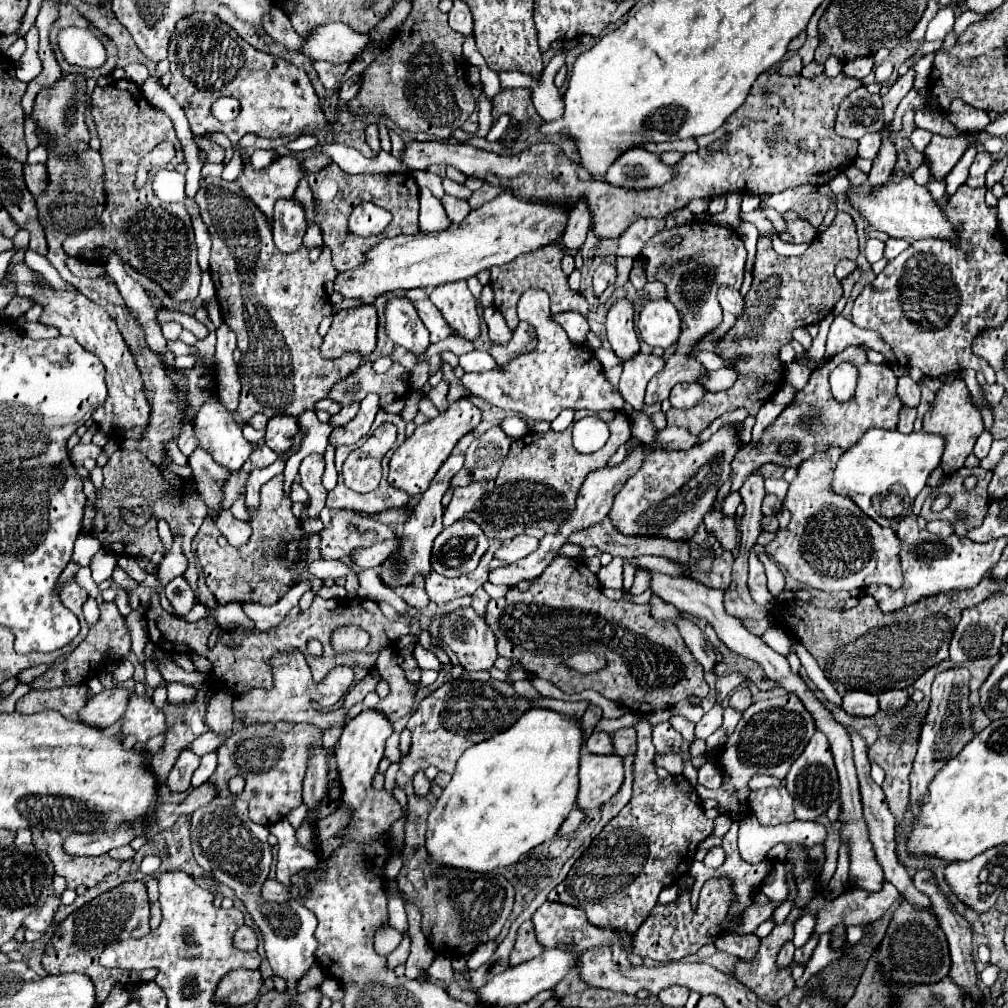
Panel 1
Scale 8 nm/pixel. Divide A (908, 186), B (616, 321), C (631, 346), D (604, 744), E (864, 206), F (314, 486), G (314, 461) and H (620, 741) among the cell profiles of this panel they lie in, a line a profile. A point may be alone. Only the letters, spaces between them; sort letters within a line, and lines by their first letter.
A E
B C
D
F G
H

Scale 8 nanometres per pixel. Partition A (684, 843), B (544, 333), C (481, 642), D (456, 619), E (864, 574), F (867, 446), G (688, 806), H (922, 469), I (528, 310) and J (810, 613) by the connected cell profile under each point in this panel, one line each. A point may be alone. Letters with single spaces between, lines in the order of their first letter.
A G
B I
C D
E
F H
J

